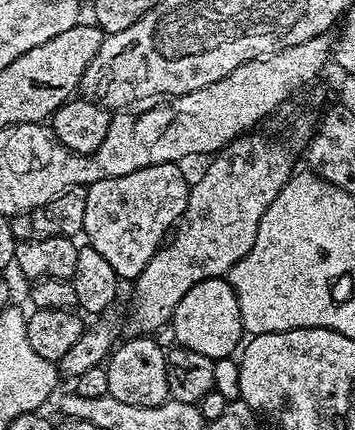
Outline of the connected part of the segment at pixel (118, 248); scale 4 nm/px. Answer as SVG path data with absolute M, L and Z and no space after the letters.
M177 163L149 165L145 169L137 169L137 173L125 173L125 177L109 177L87 188L82 234L87 235L86 242L89 246L97 249L97 253L101 253L105 261L109 261L113 273L117 273L120 280L134 281L138 278L185 213L189 179L187 181L183 176L183 169Z

